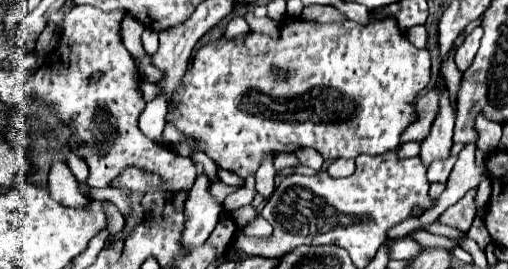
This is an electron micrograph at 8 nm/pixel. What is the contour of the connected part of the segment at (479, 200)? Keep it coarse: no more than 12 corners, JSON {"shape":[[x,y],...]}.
{"shape":[[487,177],[477,187],[475,205],[477,214],[489,202],[491,180]]}

